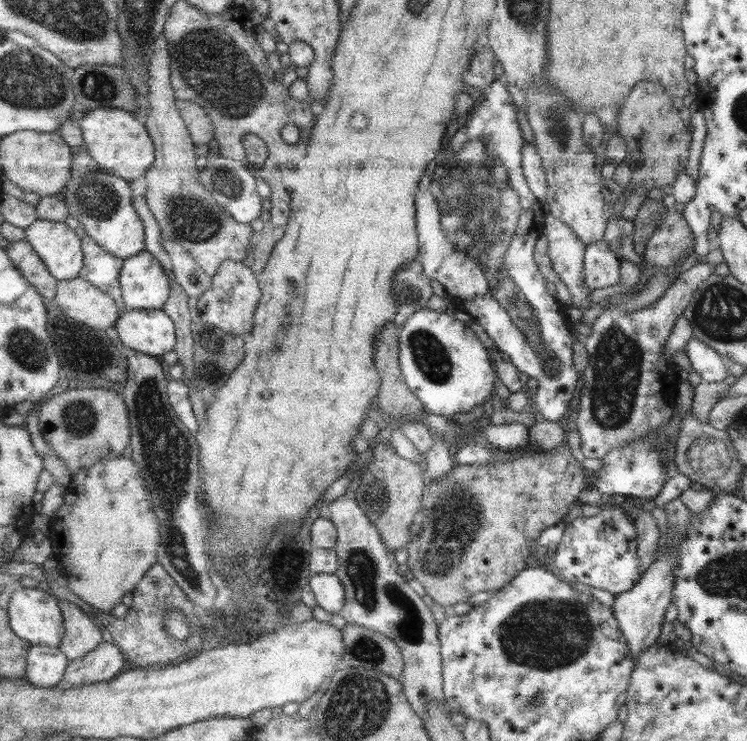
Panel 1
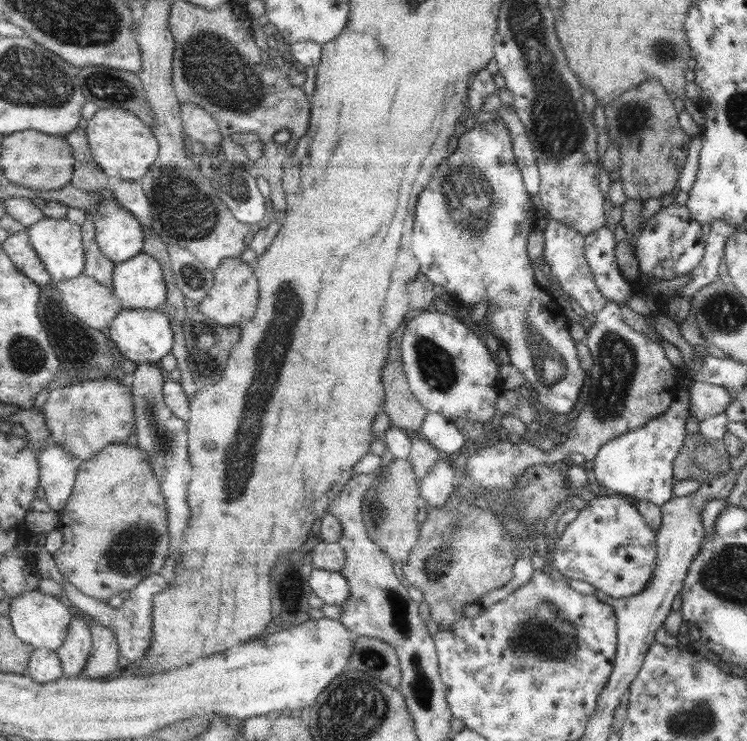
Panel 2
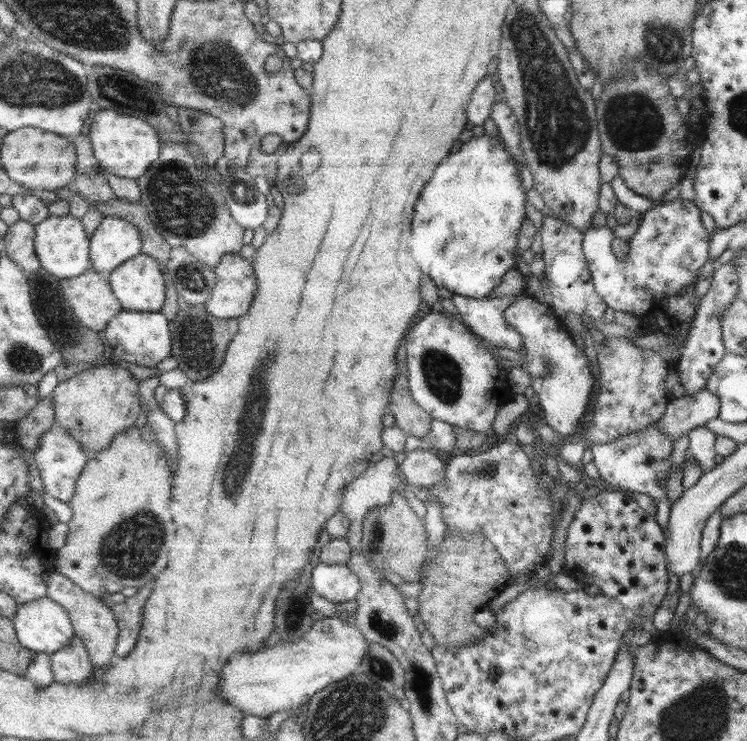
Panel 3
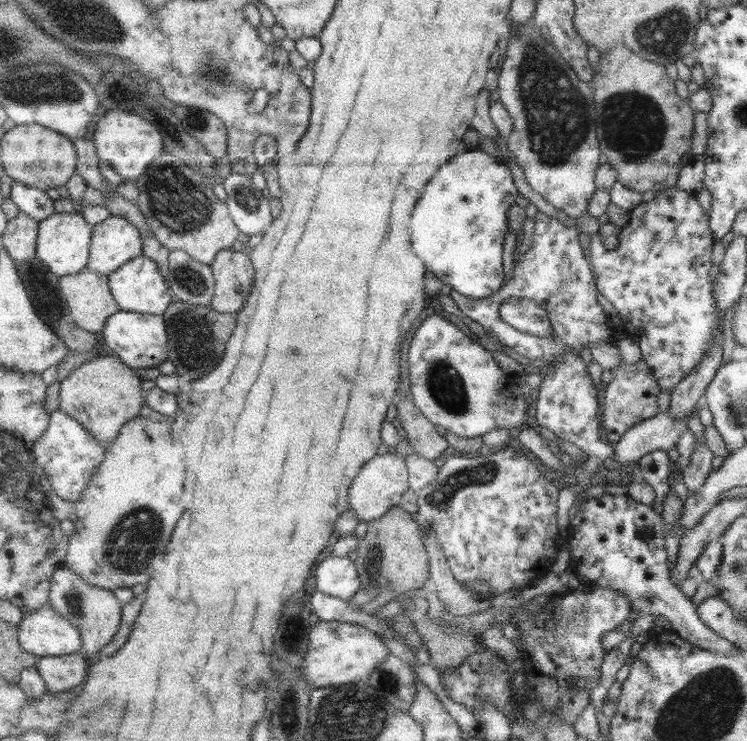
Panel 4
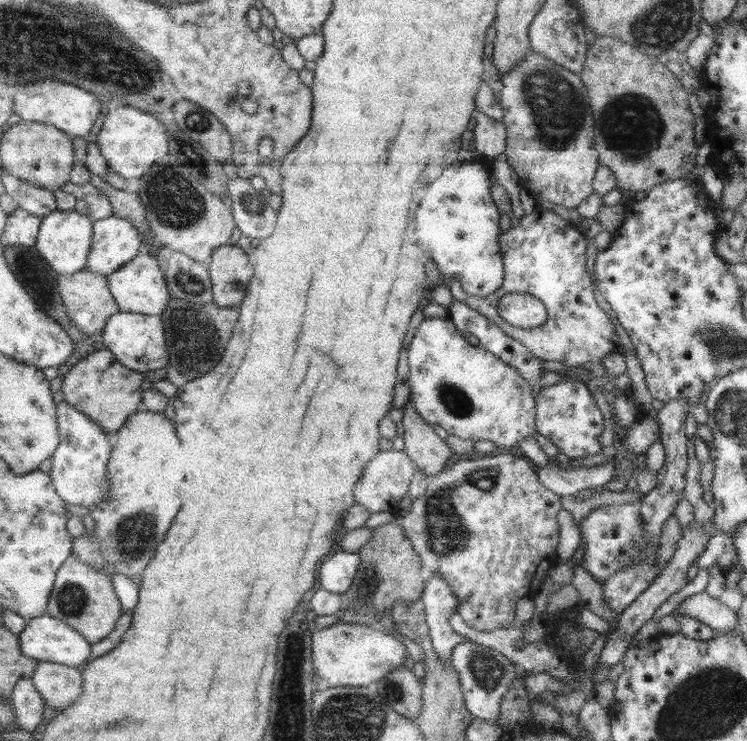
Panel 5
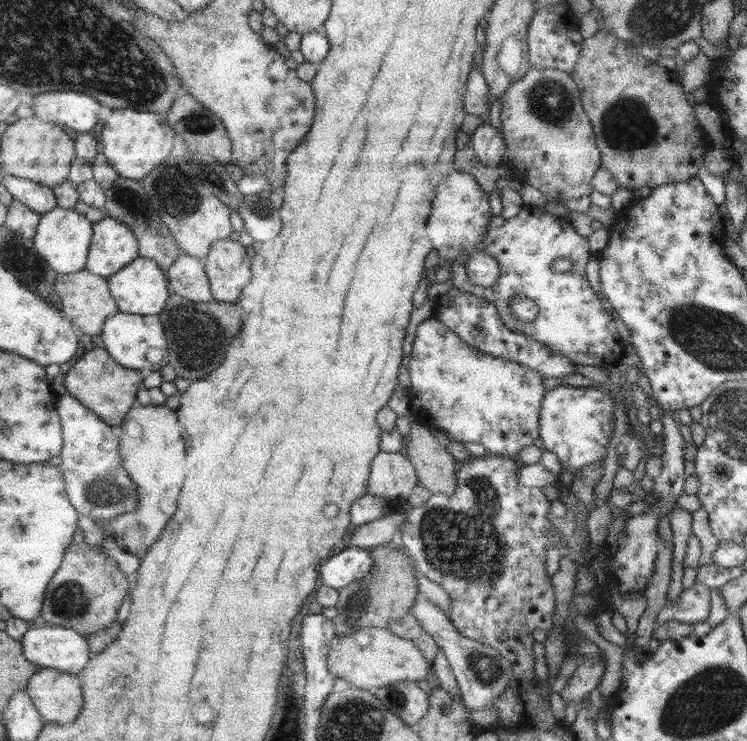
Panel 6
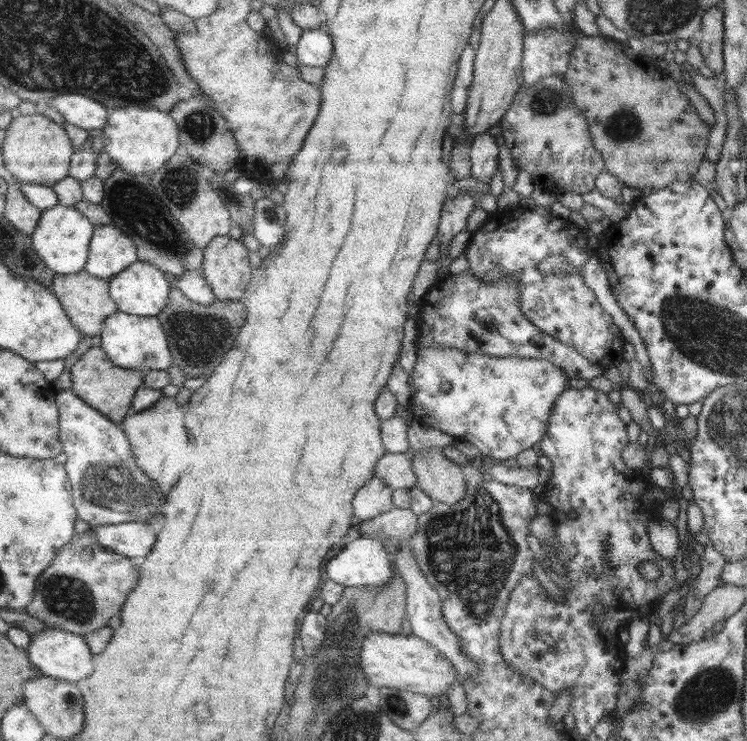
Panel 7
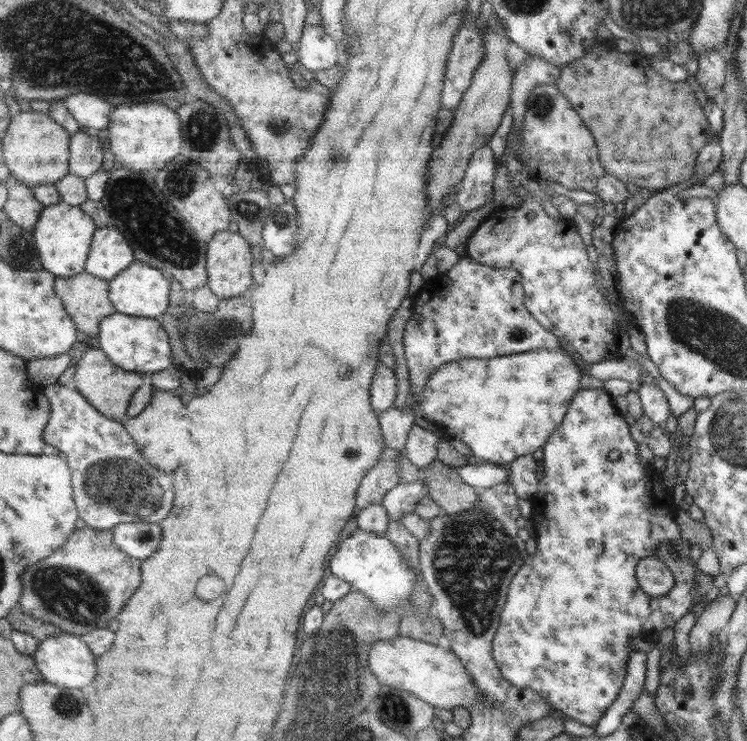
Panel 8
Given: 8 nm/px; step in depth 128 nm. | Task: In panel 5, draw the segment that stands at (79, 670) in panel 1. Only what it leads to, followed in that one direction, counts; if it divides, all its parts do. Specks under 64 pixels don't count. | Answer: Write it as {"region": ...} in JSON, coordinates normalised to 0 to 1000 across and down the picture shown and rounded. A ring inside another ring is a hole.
{"region":[[[95,750],[78,771],[63,829],[104,849],[124,870],[149,858],[149,853],[165,833],[166,822],[154,798],[150,779],[127,771],[122,761],[108,758],[103,750]]]}

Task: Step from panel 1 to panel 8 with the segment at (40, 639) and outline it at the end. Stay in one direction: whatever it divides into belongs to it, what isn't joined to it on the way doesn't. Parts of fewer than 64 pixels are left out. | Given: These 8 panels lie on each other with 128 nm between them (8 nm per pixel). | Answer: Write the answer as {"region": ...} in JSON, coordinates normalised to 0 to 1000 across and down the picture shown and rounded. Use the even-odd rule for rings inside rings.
{"region":[[[76,856],[54,866],[47,883],[52,904],[58,908],[60,919],[84,928],[114,930],[116,924],[127,920],[133,910],[129,885],[110,861],[98,856]]]}

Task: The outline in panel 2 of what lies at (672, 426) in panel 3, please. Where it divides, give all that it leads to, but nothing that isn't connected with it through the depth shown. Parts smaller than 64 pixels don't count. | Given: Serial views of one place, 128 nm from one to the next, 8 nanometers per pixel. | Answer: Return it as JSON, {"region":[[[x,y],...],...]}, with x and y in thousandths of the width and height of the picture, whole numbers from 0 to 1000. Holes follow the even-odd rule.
{"region":[[[937,513],[928,516],[920,530],[922,533],[920,565],[928,563],[933,570],[965,557],[979,540],[976,529],[968,522]]]}

